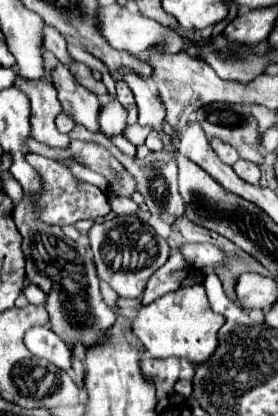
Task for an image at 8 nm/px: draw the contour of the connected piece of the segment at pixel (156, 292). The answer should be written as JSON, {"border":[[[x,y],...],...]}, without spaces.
{"border":[[[178,252],[170,254],[168,262],[158,270],[158,274],[148,280],[148,286],[142,296],[142,304],[150,304],[160,296],[164,296],[172,290],[178,290],[180,282],[186,278],[186,274],[188,274],[188,270],[186,270],[180,254]]]}

